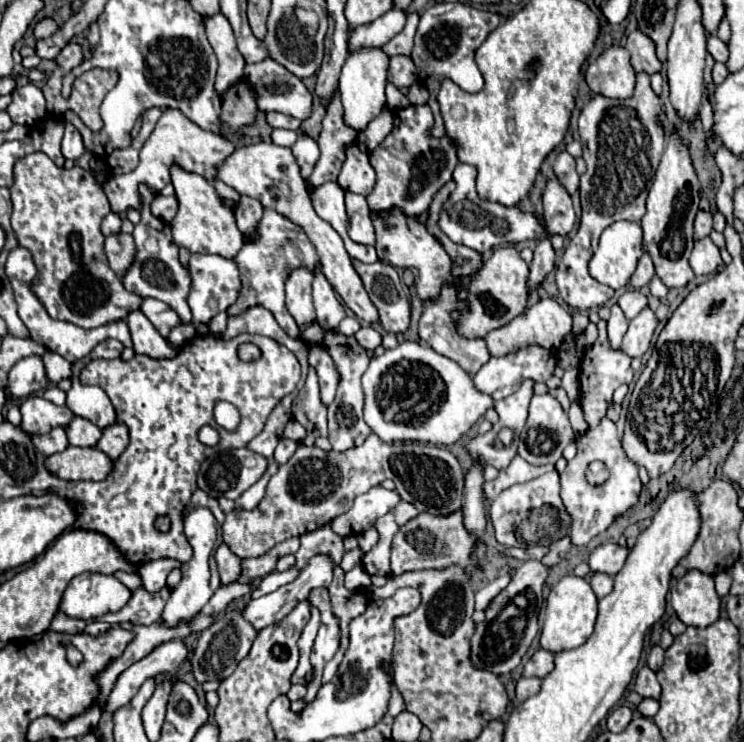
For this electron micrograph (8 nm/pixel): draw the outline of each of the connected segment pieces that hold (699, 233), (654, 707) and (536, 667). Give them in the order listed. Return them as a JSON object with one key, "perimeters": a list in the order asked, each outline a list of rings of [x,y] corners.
{"perimeters":[[[[699,211],[697,217],[695,217],[695,227],[693,227],[695,241],[707,237],[711,233],[711,229],[713,229],[713,215],[707,213],[707,211]]],[[[643,699],[639,705],[637,705],[637,711],[643,715],[643,717],[653,717],[657,711],[659,711],[659,701],[657,699]]],[[[539,649],[535,655],[525,663],[523,667],[523,677],[545,677],[553,669],[553,653]]]]}

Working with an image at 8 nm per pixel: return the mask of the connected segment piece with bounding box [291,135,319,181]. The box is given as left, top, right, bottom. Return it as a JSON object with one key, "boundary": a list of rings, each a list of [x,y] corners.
{"boundary":[[[301,135],[297,139],[297,143],[291,147],[291,151],[293,151],[295,159],[297,159],[299,169],[301,169],[301,177],[307,181],[307,177],[311,175],[311,169],[315,167],[317,159],[319,159],[319,147],[317,147],[317,143],[311,137]]]}

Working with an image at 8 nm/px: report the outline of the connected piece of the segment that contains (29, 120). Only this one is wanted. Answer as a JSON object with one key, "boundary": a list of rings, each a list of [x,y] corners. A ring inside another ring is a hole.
{"boundary":[[[33,83],[17,87],[13,93],[13,101],[7,107],[7,113],[11,115],[13,123],[21,125],[35,125],[43,121],[47,117],[47,109],[41,89]]]}

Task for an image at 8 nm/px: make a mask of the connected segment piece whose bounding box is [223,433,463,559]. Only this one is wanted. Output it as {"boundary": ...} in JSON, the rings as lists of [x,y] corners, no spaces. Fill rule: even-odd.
{"boundary":[[[375,433],[367,437],[367,441],[355,449],[347,451],[323,451],[319,447],[307,447],[299,445],[299,449],[293,453],[291,461],[281,465],[277,473],[271,477],[267,485],[267,493],[263,501],[257,505],[257,509],[241,511],[235,509],[227,513],[223,523],[223,541],[229,545],[229,549],[237,557],[259,557],[273,549],[279,541],[285,541],[289,537],[301,537],[303,533],[315,531],[329,521],[333,521],[337,515],[351,509],[353,499],[361,493],[367,493],[371,487],[383,483],[385,479],[393,479],[397,493],[403,501],[413,503],[419,511],[431,511],[437,515],[447,515],[463,505],[463,471],[459,461],[447,451],[433,445],[419,445],[419,443],[385,443]]]}

